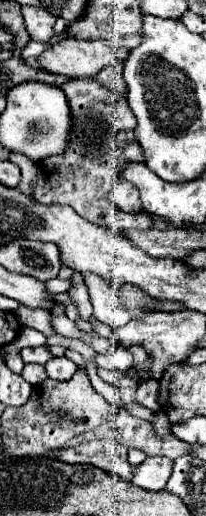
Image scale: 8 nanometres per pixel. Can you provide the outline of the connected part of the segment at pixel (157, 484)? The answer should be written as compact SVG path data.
M149 456L145 462L133 466L131 482L139 488L157 492L163 490L173 470L173 460L165 456Z

